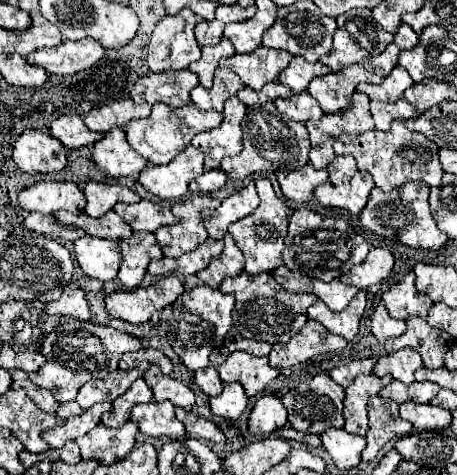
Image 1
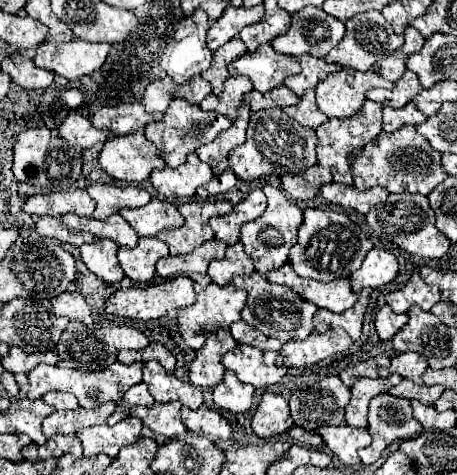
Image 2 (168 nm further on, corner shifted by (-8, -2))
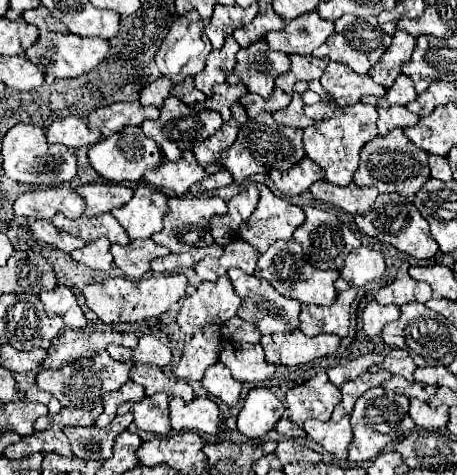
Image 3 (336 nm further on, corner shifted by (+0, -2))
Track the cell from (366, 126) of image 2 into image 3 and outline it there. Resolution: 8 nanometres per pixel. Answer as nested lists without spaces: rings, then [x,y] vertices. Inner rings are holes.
[[[356,103],[356,105],[350,105],[348,109],[338,109],[334,117],[316,121],[312,127],[304,129],[304,151],[318,167],[326,171],[326,181],[340,187],[352,183],[354,173],[358,169],[360,149],[364,147],[366,141],[378,135],[376,119],[378,119],[376,107]]]

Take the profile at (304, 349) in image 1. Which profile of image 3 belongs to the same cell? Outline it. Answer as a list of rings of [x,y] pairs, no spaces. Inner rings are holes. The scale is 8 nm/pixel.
[[[302,331],[264,335],[260,345],[264,347],[266,361],[274,365],[304,365],[318,357],[334,353],[340,345],[336,335],[308,337]]]

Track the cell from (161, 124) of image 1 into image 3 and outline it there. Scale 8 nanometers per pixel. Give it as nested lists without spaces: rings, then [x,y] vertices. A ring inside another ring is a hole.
[[[170,95],[164,101],[162,109],[160,109],[160,117],[154,119],[154,121],[144,121],[142,131],[144,131],[146,137],[150,137],[150,139],[154,139],[158,143],[158,147],[162,149],[162,153],[164,153],[164,157],[168,161],[178,161],[182,151],[192,149],[200,141],[206,141],[212,133],[216,133],[222,127],[222,123],[224,121],[222,121],[220,113],[210,111],[210,109],[208,111],[204,111],[204,109],[198,111],[198,109],[194,109],[190,105],[184,105],[180,99]]]

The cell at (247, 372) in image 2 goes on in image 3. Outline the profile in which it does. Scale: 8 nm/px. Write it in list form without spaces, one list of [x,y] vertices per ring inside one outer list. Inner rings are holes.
[[[226,343],[226,347],[220,353],[220,361],[232,371],[232,377],[240,383],[260,383],[260,381],[266,381],[274,375],[274,367],[270,363],[266,363],[266,359],[264,359],[262,345],[232,345],[232,343]]]

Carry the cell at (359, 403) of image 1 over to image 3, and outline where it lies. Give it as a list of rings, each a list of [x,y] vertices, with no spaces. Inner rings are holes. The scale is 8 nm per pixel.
[[[378,371],[378,373],[362,373],[360,377],[344,383],[340,387],[342,391],[342,401],[336,405],[334,413],[332,413],[332,421],[340,421],[344,415],[350,415],[352,413],[352,407],[354,407],[354,401],[364,393],[368,391],[370,387],[376,387],[376,385],[382,385],[386,379],[390,377],[388,371]]]

